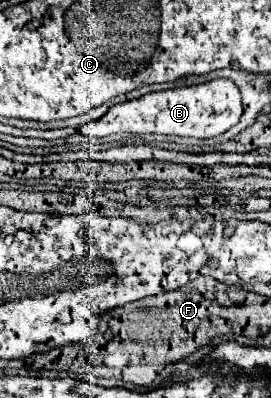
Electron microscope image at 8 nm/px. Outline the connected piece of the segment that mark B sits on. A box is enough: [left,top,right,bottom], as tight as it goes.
[82,79,242,139]

